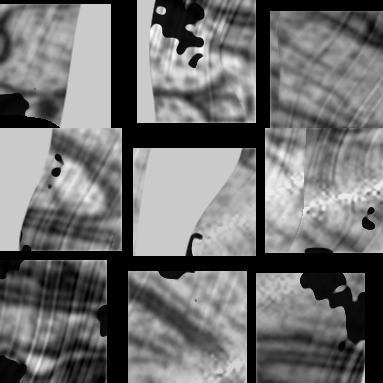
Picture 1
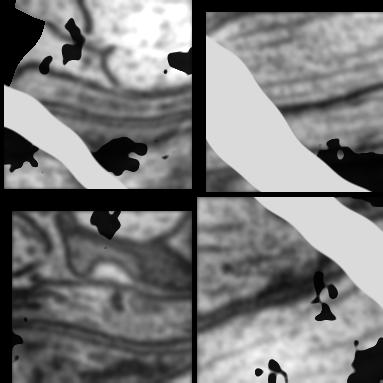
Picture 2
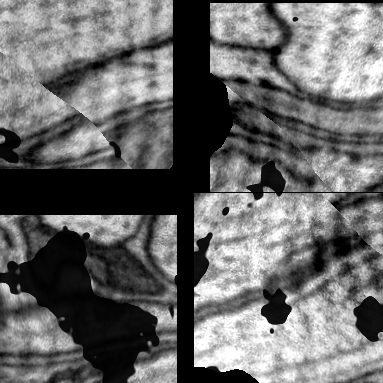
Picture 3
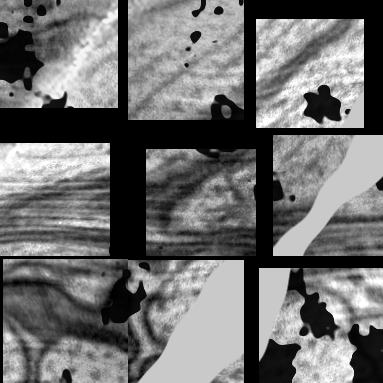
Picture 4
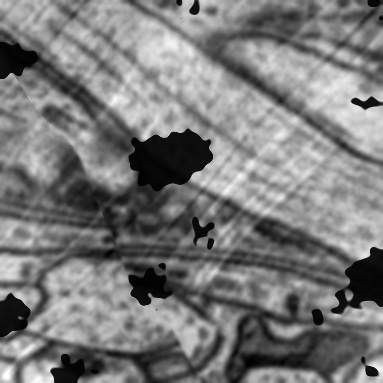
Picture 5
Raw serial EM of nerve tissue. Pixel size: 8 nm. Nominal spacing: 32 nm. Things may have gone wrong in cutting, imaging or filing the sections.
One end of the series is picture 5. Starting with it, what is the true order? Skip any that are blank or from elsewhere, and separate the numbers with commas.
5, 2, 3, 1, 4

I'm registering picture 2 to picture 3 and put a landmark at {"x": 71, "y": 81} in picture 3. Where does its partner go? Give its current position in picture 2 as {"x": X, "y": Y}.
{"x": 323, "y": 108}

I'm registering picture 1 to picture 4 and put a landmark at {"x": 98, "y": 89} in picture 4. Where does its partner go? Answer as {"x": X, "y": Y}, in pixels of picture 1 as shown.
{"x": 300, "y": 43}

